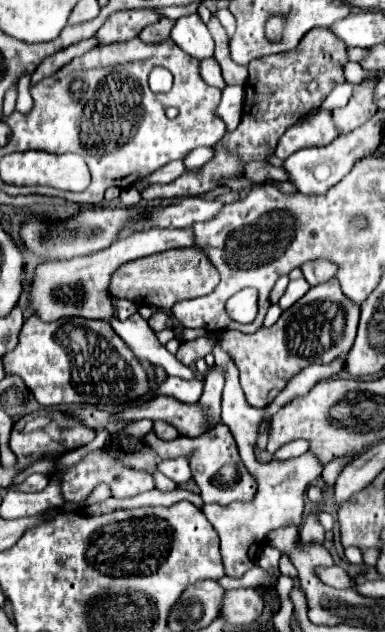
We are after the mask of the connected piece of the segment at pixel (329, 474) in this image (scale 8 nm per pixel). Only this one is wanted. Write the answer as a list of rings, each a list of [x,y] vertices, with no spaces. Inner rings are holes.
[[[338,458],[338,460],[330,462],[330,464],[326,464],[326,468],[324,468],[324,472],[322,472],[322,478],[324,478],[326,486],[332,486],[332,484],[336,482],[340,470],[342,470],[348,462],[350,462],[350,458]]]

